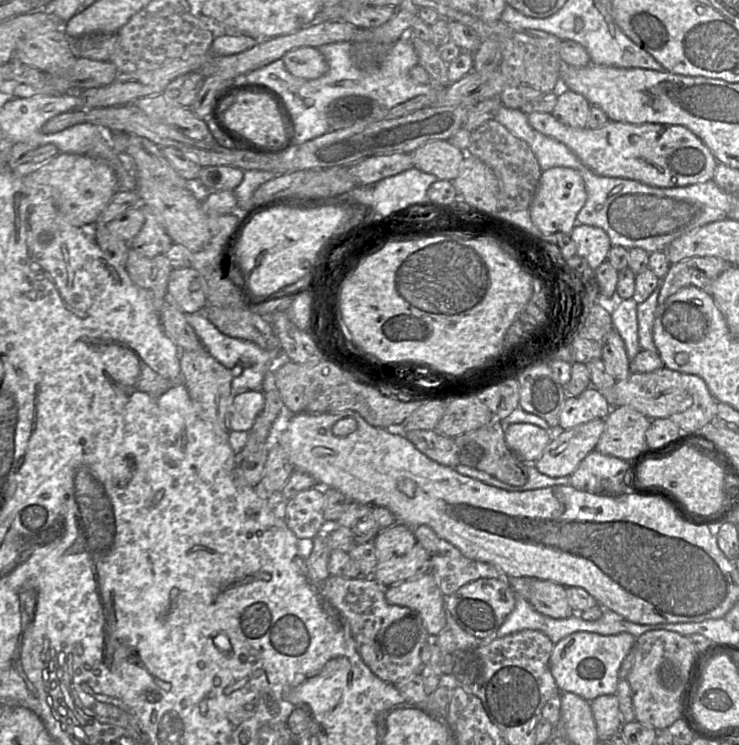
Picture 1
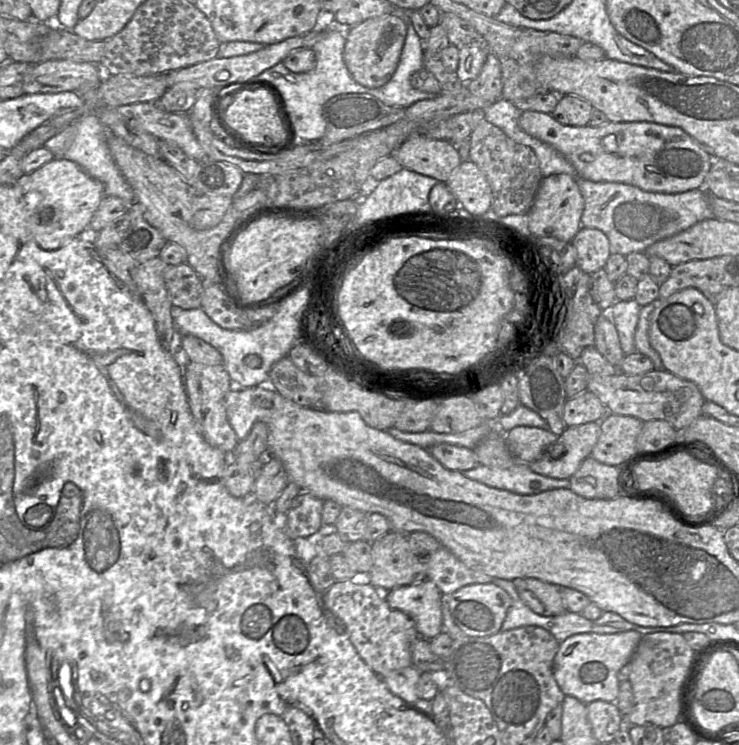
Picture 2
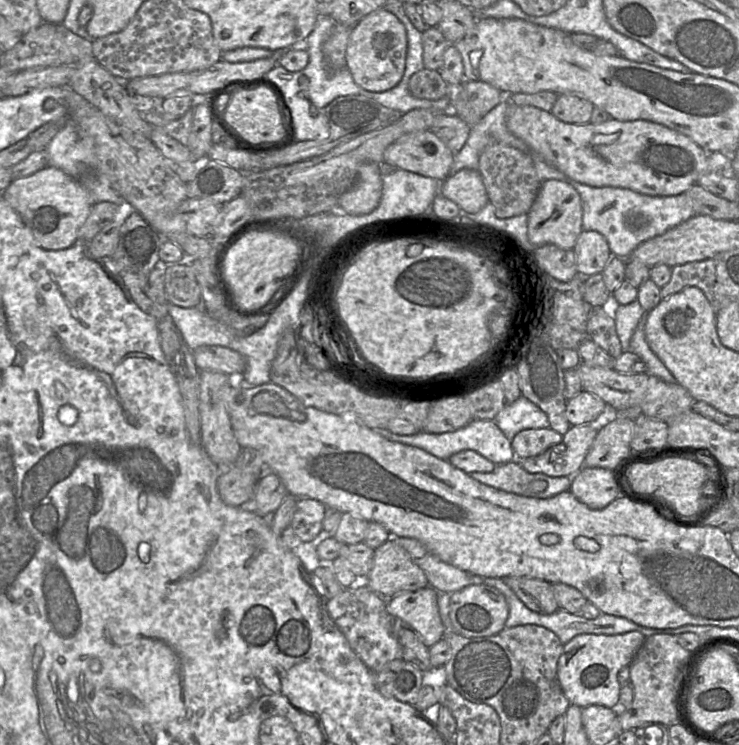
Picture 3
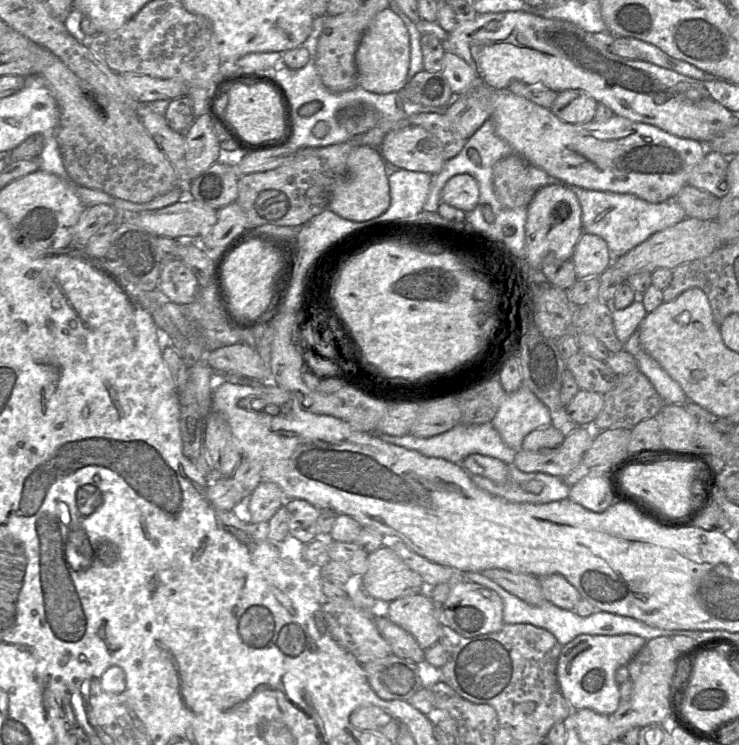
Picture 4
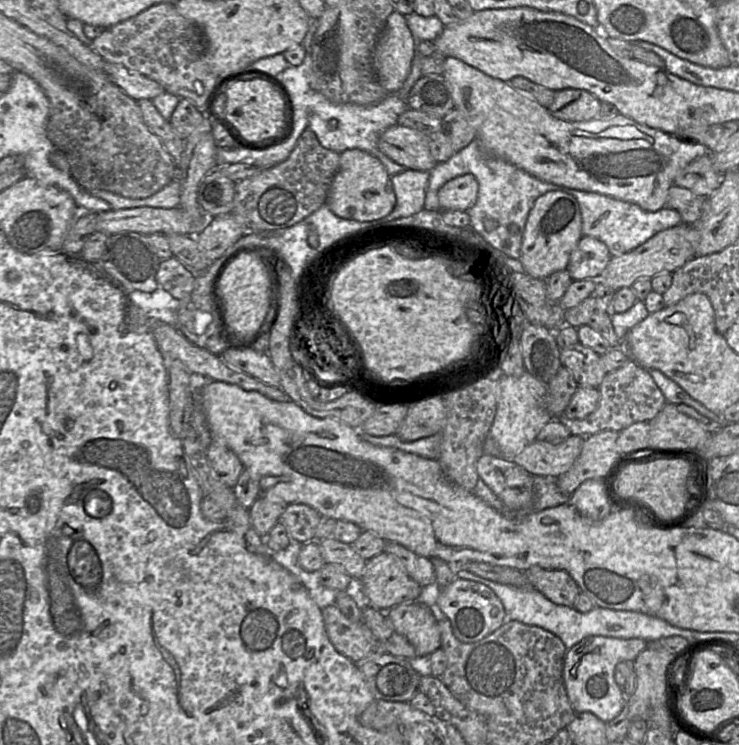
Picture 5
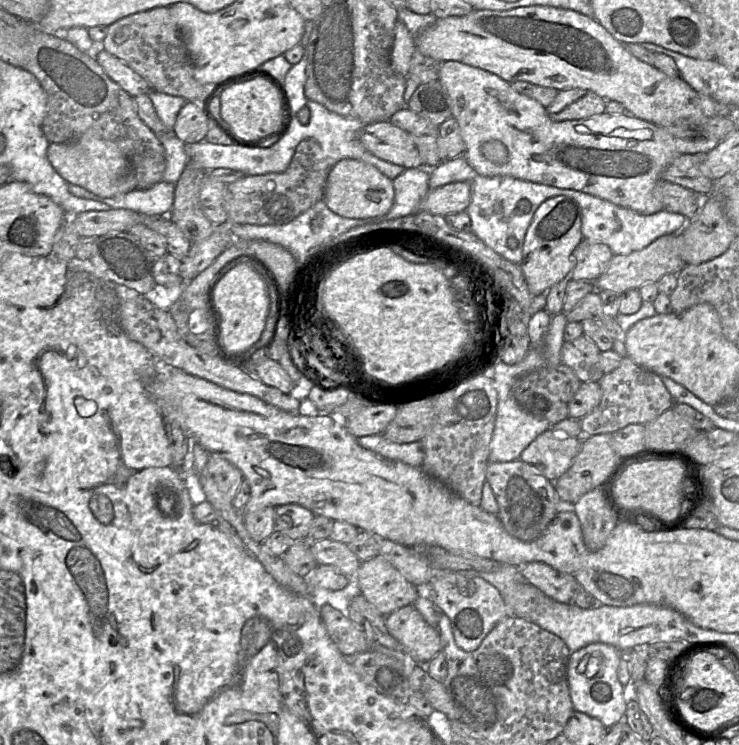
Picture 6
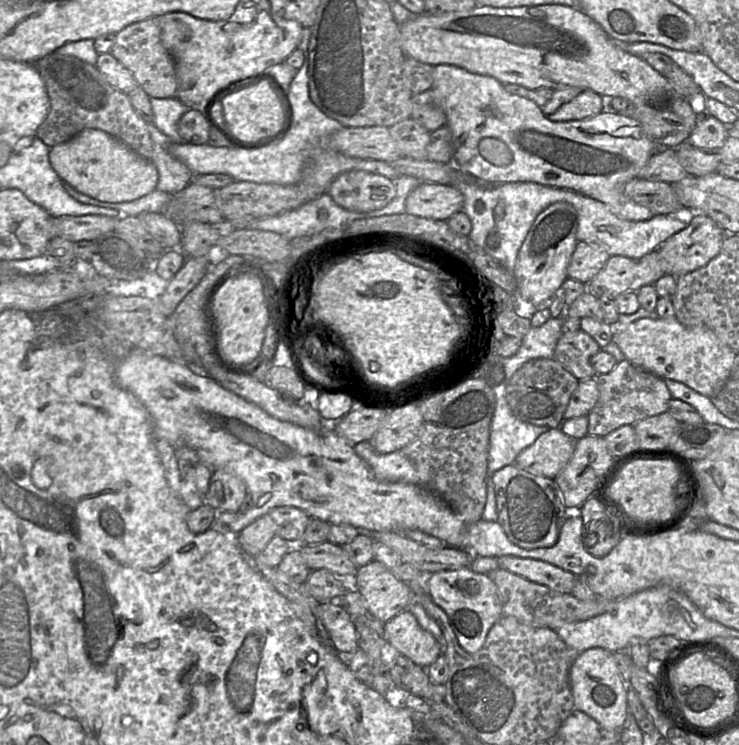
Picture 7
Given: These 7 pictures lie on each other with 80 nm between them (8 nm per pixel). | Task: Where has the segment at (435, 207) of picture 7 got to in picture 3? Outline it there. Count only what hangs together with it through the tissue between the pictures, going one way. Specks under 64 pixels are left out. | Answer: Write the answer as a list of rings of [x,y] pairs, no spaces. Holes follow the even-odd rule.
[[[468,168],[451,173],[441,183],[440,194],[456,203],[462,212],[471,214],[478,213],[489,202],[480,172]]]

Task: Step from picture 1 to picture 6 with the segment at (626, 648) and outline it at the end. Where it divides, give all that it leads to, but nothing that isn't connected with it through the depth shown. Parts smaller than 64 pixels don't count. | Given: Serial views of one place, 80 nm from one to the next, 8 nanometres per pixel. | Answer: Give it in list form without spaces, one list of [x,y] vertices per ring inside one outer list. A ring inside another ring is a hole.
[[[591,643],[574,652],[568,659],[567,681],[573,708],[594,717],[606,726],[621,720],[626,711],[628,691],[617,677],[621,651],[605,643]]]

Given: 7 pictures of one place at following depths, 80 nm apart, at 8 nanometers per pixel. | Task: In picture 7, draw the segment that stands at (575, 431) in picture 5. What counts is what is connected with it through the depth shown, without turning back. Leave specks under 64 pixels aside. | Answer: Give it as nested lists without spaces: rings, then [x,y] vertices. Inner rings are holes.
[[[627,359],[618,362],[607,374],[595,375],[599,399],[587,414],[588,435],[605,437],[623,425],[637,422],[668,411],[671,393],[664,380],[644,369],[640,369]]]

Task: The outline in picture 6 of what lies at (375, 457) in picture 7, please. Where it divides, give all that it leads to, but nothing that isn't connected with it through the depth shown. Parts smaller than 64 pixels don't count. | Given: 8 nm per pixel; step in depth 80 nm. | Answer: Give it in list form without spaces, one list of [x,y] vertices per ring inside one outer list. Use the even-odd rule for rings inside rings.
[[[382,434],[356,438],[362,447],[386,459],[401,461],[415,467],[422,467],[424,450],[421,441],[397,443],[386,439]]]

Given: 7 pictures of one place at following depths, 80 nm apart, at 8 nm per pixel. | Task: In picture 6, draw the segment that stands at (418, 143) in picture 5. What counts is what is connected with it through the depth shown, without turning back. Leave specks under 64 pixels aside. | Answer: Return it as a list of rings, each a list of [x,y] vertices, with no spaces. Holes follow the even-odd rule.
[[[390,121],[366,125],[359,139],[374,156],[409,168],[425,168],[412,137]]]

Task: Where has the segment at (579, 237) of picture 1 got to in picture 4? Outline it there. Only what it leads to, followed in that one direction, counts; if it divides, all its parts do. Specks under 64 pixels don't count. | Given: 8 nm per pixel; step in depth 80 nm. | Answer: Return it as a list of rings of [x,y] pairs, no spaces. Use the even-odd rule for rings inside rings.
[[[584,232],[571,257],[578,279],[599,277],[611,265],[613,259],[604,239]]]

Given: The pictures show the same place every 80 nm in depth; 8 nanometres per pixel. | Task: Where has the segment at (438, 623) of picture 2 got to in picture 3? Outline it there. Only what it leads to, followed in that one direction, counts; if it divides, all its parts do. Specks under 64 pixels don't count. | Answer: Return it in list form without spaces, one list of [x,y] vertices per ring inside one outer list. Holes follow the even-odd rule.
[[[428,585],[416,591],[400,592],[386,599],[388,613],[409,625],[427,647],[442,639],[444,634],[438,593]]]

